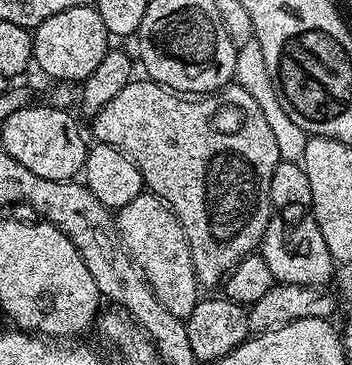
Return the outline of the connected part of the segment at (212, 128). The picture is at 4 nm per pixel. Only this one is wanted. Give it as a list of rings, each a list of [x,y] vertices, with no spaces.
[[[134,78],[129,81],[127,86],[123,86],[123,90],[119,90],[119,94],[115,94],[115,98],[111,98],[111,102],[107,102],[107,106],[103,106],[103,110],[99,110],[99,114],[91,117],[91,124],[93,124],[94,136],[92,139],[98,144],[111,146],[115,150],[119,150],[119,154],[131,158],[131,162],[135,162],[139,174],[145,179],[145,188],[173,209],[177,220],[187,234],[187,242],[191,250],[191,262],[195,266],[198,285],[220,285],[240,260],[254,255],[260,249],[261,239],[271,219],[269,202],[271,174],[277,163],[280,162],[281,155],[279,154],[279,146],[275,146],[275,134],[271,134],[271,126],[267,126],[267,118],[263,118],[263,110],[259,110],[259,102],[255,102],[255,98],[251,98],[251,94],[247,94],[247,90],[243,90],[240,84],[231,82],[227,87],[220,88],[217,92],[201,94],[194,98],[189,94],[173,92],[148,78]]]

